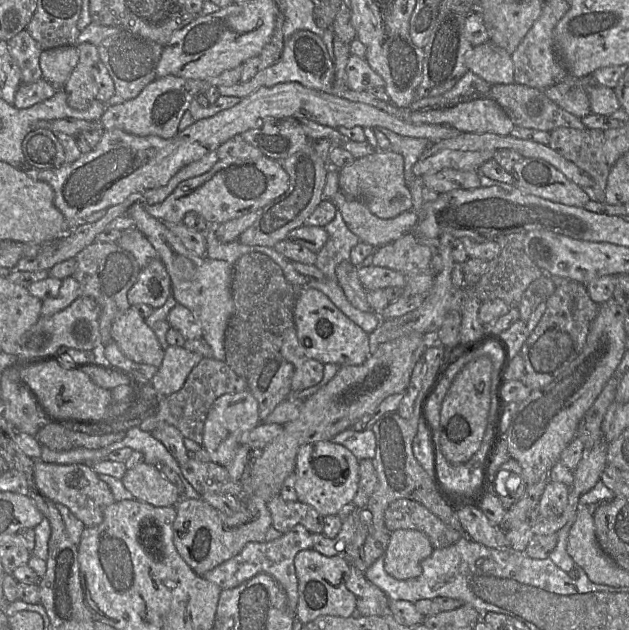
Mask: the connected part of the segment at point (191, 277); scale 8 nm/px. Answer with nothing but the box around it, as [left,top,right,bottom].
[128,205,234,361]

